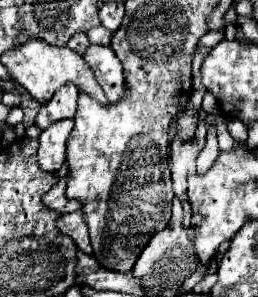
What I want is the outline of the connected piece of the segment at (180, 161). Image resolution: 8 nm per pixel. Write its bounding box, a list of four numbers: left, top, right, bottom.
[170,110,208,196]

